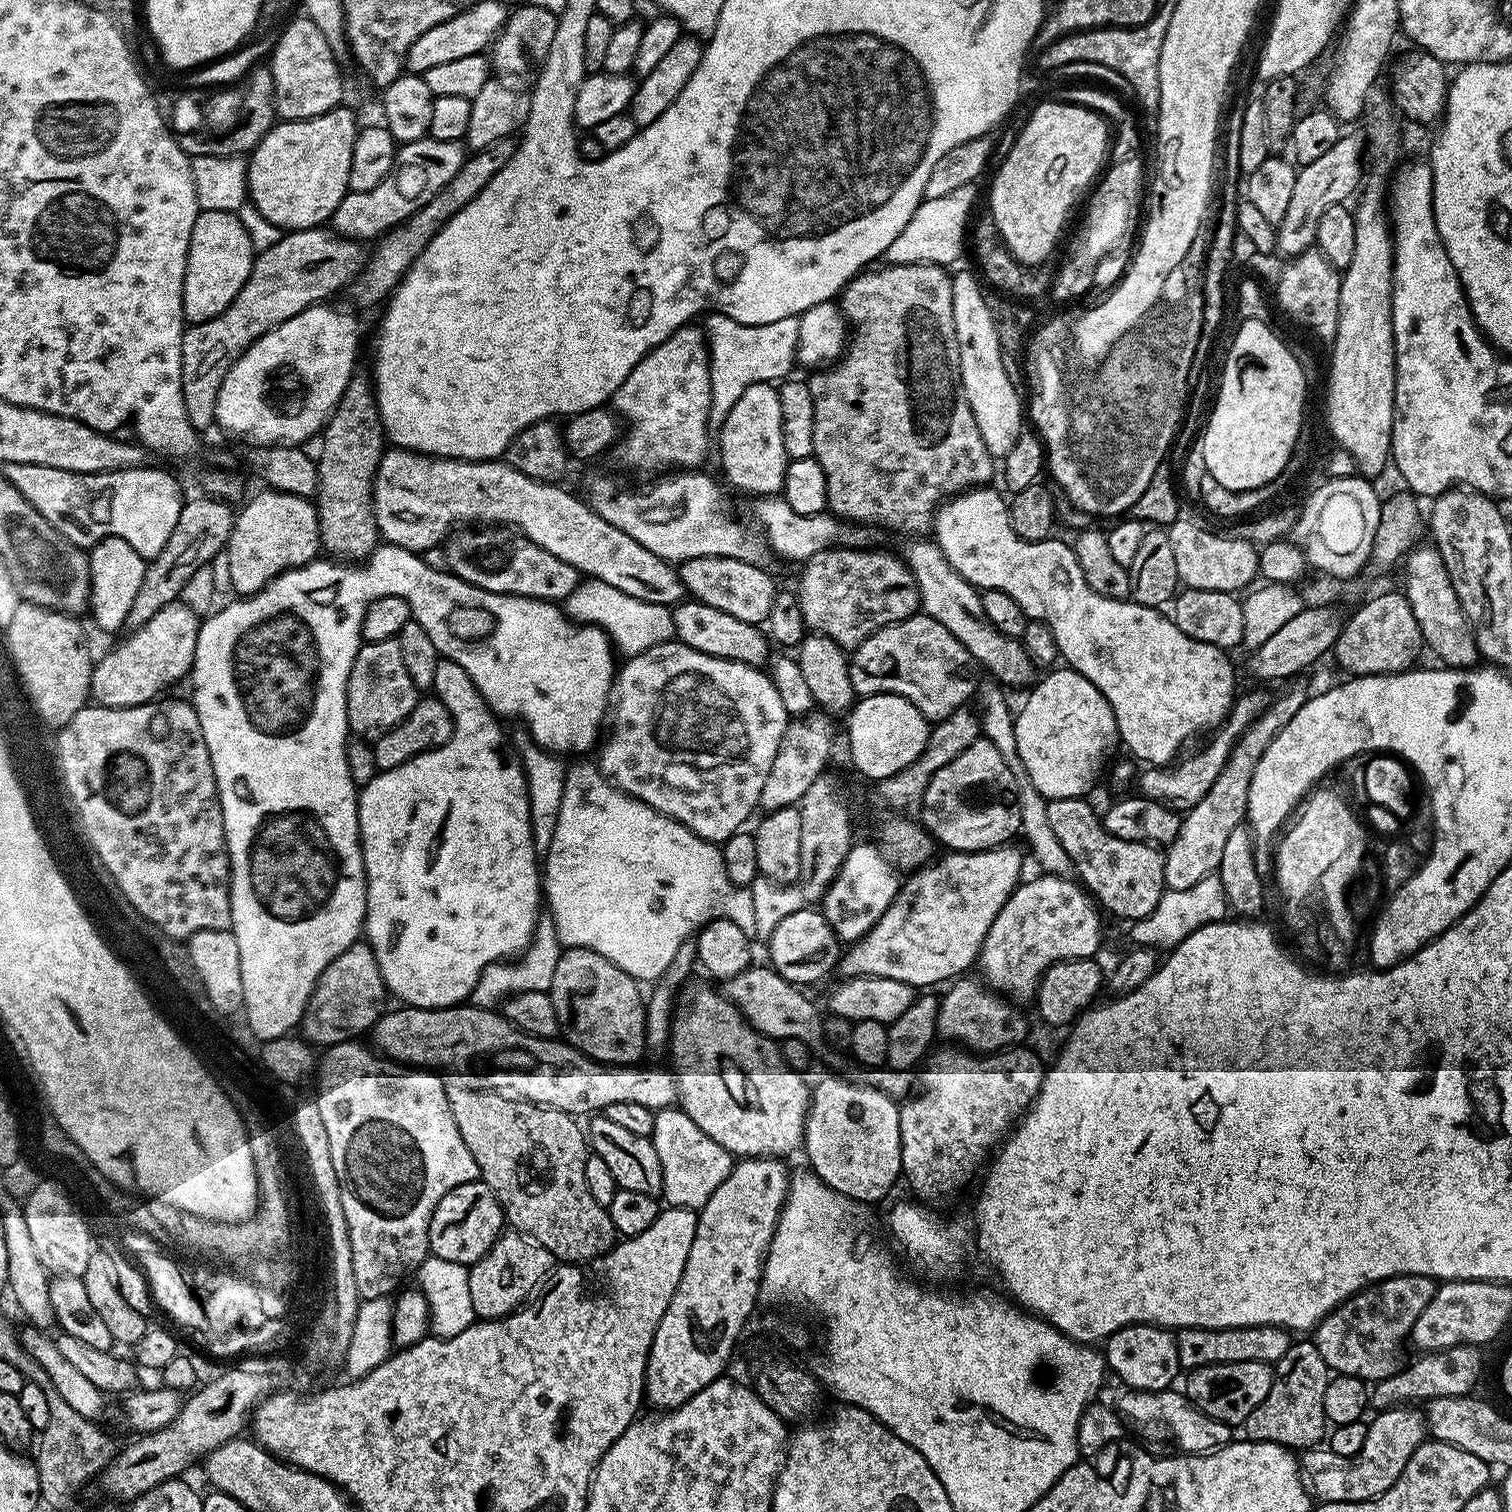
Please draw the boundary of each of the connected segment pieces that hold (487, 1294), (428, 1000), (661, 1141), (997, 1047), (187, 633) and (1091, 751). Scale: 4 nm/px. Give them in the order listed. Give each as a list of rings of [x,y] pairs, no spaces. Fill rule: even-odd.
[[[505,1230],[477,1264],[468,1268],[470,1302],[481,1320],[503,1320],[539,1289],[557,1267],[558,1261],[546,1246],[529,1240],[522,1232]]]
[[[459,659],[438,660],[431,691],[435,699],[443,702],[446,710],[450,710],[452,715],[450,742],[426,754],[428,760],[440,760],[440,804],[432,793],[436,788],[436,776],[428,764],[422,765],[417,772],[407,772],[409,769],[404,766],[377,771],[376,777],[369,784],[363,785],[358,792],[360,845],[364,855],[368,887],[363,935],[366,937],[366,943],[374,950],[374,958],[378,958],[378,970],[382,970],[385,989],[391,995],[393,992],[400,999],[397,1001],[401,1005],[409,1008],[455,1008],[463,1005],[471,997],[474,986],[482,970],[486,970],[486,966],[503,961],[505,958],[519,957],[521,952],[528,949],[532,942],[532,935],[536,932],[536,922],[542,915],[542,868],[538,863],[538,853],[532,837],[532,815],[524,766],[513,753],[512,756],[508,753],[508,748],[504,745],[504,732],[500,729],[501,721],[496,713],[489,708],[482,694],[478,694],[470,674],[466,674],[463,663]]]
[[[680,1106],[662,1108],[656,1112],[650,1139],[654,1150],[658,1150],[658,1162],[662,1162],[662,1200],[665,1205],[699,1210],[710,1202],[714,1190],[726,1182],[732,1170],[732,1153],[718,1146],[710,1134],[698,1130],[698,1122],[687,1116]]]
[[[957,978],[947,985],[948,993],[939,997],[940,1009],[936,1019],[936,1034],[942,1041],[953,1040],[953,1045],[963,1046],[976,1054],[991,1054],[1003,1052],[1005,1048],[1020,1046],[1025,1043],[1028,1036],[1028,1020],[1019,1012],[1017,1005],[1011,999],[1005,998],[1001,993],[991,989],[983,979],[968,980]]]
[[[183,602],[167,604],[158,610],[150,622],[131,633],[129,640],[122,641],[93,663],[91,699],[102,708],[129,708],[153,703],[163,688],[178,683],[191,673],[201,623],[201,617]]]
[[[1060,666],[1052,671],[1056,670],[1057,672],[1050,673],[1044,681],[1041,679],[1031,689],[1033,692],[1029,694],[1028,701],[1015,713],[1018,754],[1026,766],[1026,774],[1030,774],[1030,782],[1034,782],[1037,790],[1048,800],[1075,796],[1084,798],[1095,786],[1104,763],[1112,756],[1112,751],[1118,748],[1120,731],[1116,725],[1114,710],[1110,710],[1110,702],[1106,702],[1103,694],[1085,676],[1073,672],[1067,666]]]

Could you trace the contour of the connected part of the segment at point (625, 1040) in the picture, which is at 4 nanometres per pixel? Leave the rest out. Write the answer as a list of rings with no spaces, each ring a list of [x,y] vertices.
[[[564,948],[554,970],[554,982],[550,995],[554,1010],[558,1014],[560,1032],[563,1039],[573,1048],[583,1052],[590,1059],[609,1066],[632,1066],[640,1055],[645,1055],[644,1047],[644,1006],[645,997],[640,997],[641,985],[626,970],[614,966],[602,954],[585,948]]]

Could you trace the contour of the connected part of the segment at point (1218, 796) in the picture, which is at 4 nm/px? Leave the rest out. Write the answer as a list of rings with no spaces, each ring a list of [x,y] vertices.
[[[1292,688],[1289,692],[1282,693],[1277,700],[1275,697],[1267,710],[1240,735],[1238,742],[1230,750],[1230,758],[1222,774],[1218,774],[1218,782],[1210,786],[1202,802],[1183,813],[1178,838],[1175,843],[1167,845],[1164,858],[1165,889],[1187,890],[1219,869],[1230,834],[1234,834],[1234,830],[1245,823],[1254,766],[1258,766],[1262,754],[1266,754],[1266,746],[1270,746],[1270,742],[1278,738],[1278,730],[1282,730],[1282,726],[1286,726],[1286,722],[1290,722],[1290,718],[1294,718],[1298,710],[1302,710],[1309,698],[1310,692],[1304,688]]]

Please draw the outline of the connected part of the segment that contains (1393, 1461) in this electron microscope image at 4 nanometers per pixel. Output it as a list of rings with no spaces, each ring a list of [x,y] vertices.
[[[1397,1406],[1379,1413],[1376,1421],[1368,1424],[1366,1446],[1356,1456],[1339,1456],[1327,1450],[1308,1450],[1302,1456],[1302,1472],[1311,1491],[1324,1502],[1354,1502],[1375,1500],[1402,1474],[1410,1454],[1426,1439],[1426,1421],[1419,1411]]]

